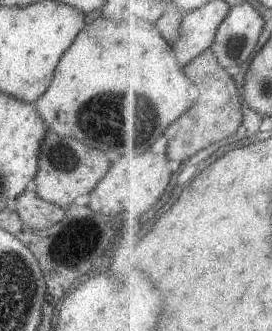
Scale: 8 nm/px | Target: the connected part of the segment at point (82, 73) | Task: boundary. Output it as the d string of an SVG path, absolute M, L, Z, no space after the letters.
M98 17L74 38L56 65L48 90L33 102L50 133L81 140L113 158L149 154L164 142L166 128L188 113L200 100L201 87L180 66L174 44L162 34L156 22L133 22Z

